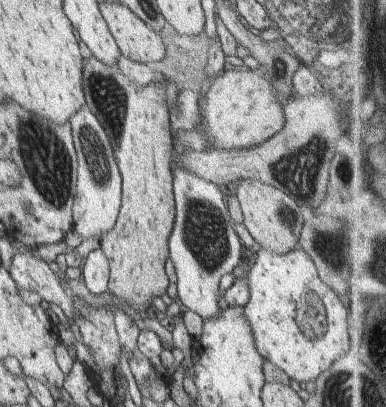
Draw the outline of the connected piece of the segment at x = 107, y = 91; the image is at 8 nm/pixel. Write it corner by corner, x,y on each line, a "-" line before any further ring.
97,57
84,59
83,93
87,107
107,129
114,146
115,159
122,177
122,202
113,229
100,237
100,249
109,259
109,289
119,300
128,302
134,309
149,314
151,299
162,296
167,291
169,280
165,274
165,259
168,257
168,239
176,218
176,205
173,193
171,167
175,159
174,143
170,131
170,111
165,95
165,80
153,81
139,87
117,67
101,63

